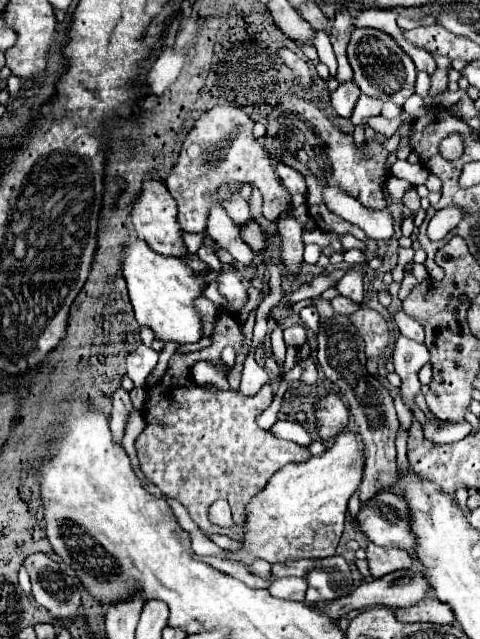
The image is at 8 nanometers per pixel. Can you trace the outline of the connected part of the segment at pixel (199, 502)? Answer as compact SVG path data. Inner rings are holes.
M220 313L212 339L214 343L208 349L190 355L176 353L170 359L164 377L148 389L144 407L146 429L136 439L136 453L142 473L160 487L164 495L178 499L206 535L224 533L230 539L240 541L244 537L244 507L248 501L266 487L268 479L280 467L304 461L310 453L306 447L276 439L270 431L258 427L256 417L272 403L270 385L264 385L254 397L246 397L240 391L214 391L192 381L190 369L196 361L220 363L220 353L226 345L232 345L234 349L242 345L242 327L236 315ZM216 499L226 499L230 503L234 527L222 529L208 521L208 507Z

